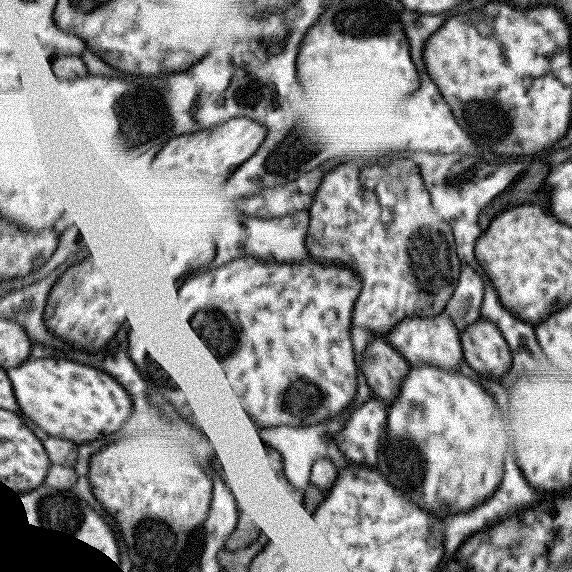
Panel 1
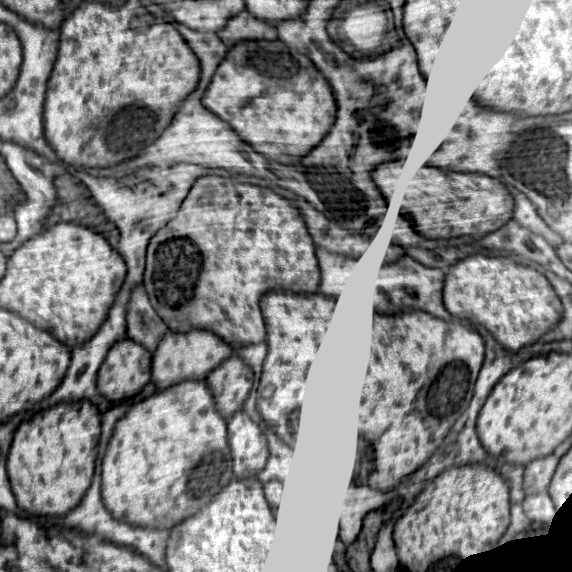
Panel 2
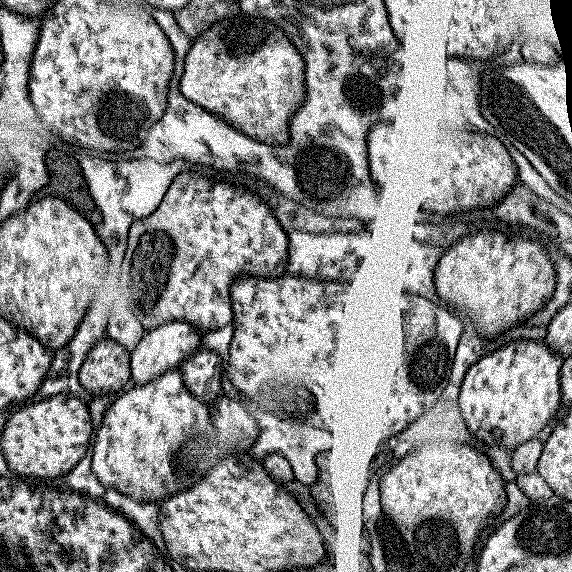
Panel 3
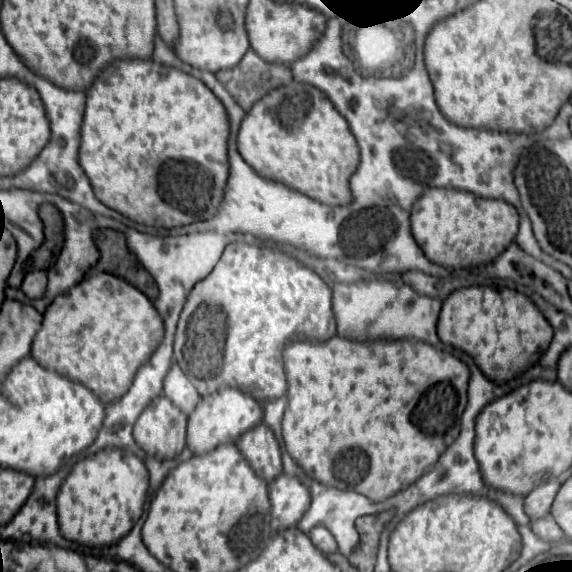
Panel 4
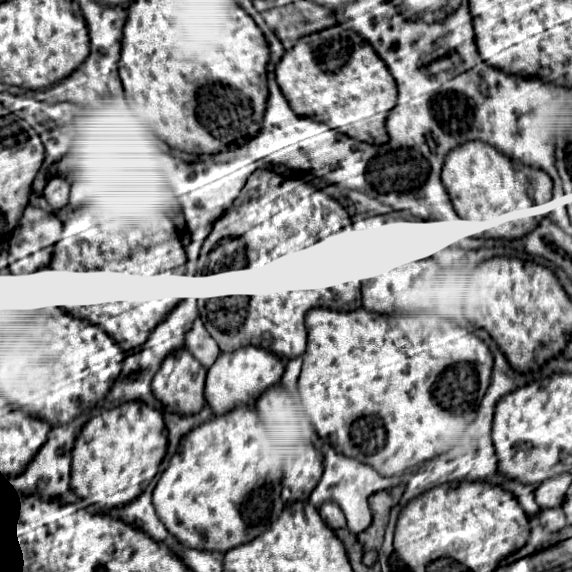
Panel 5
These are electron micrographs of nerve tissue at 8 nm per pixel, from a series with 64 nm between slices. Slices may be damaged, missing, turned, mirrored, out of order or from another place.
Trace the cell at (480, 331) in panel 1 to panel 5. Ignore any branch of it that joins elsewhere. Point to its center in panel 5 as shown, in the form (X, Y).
(179, 383)

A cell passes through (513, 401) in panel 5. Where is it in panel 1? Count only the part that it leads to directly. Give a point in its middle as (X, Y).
(71, 404)

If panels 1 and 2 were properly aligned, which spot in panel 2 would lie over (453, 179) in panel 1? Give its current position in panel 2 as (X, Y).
(148, 188)

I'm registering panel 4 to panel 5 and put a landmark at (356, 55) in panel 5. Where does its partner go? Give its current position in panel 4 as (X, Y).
(317, 112)

